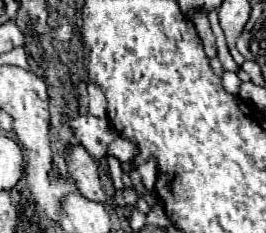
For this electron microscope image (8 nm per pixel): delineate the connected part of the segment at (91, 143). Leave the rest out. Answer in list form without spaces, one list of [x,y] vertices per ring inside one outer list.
[[[62,114],[62,122],[74,130],[76,138],[94,160],[102,160],[108,152],[110,142],[118,136],[114,126],[110,126],[106,118],[96,118],[90,114],[72,118],[68,114]]]

